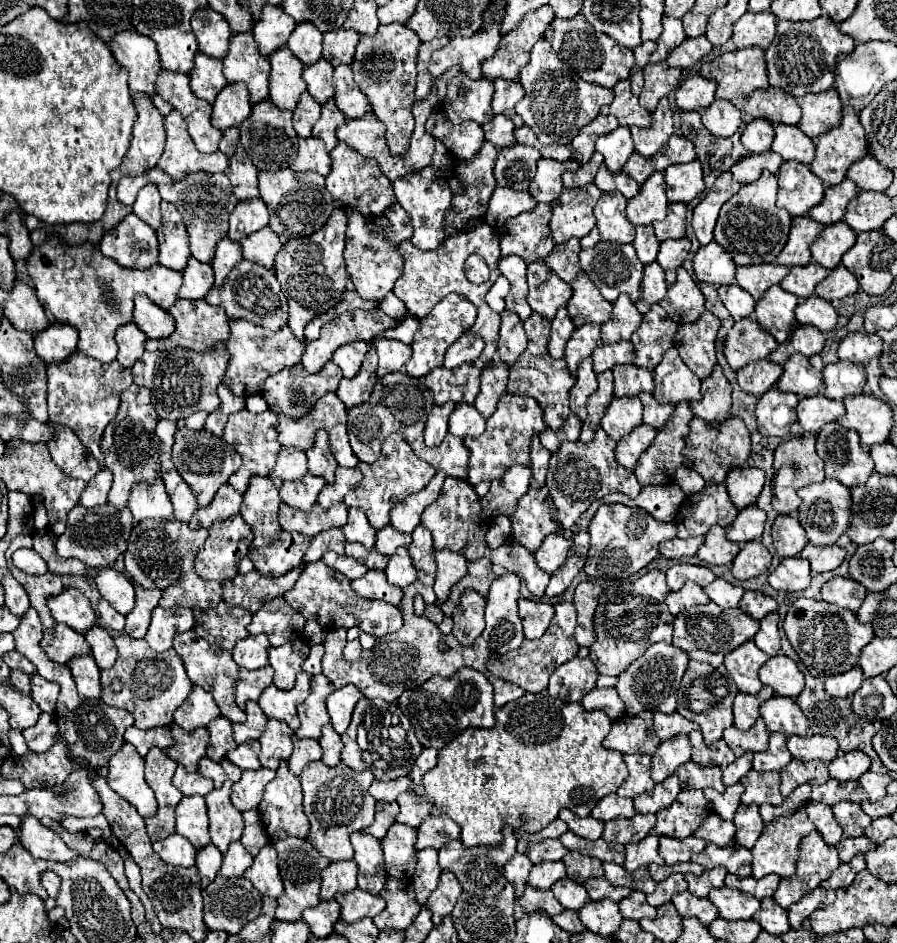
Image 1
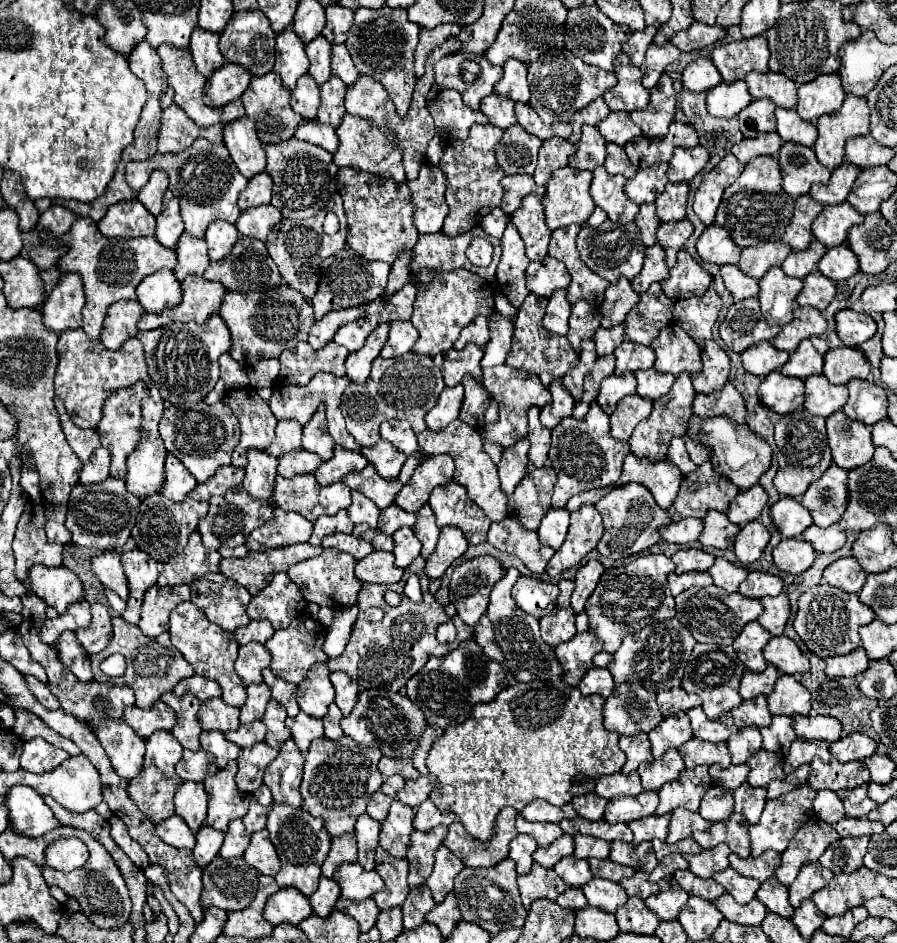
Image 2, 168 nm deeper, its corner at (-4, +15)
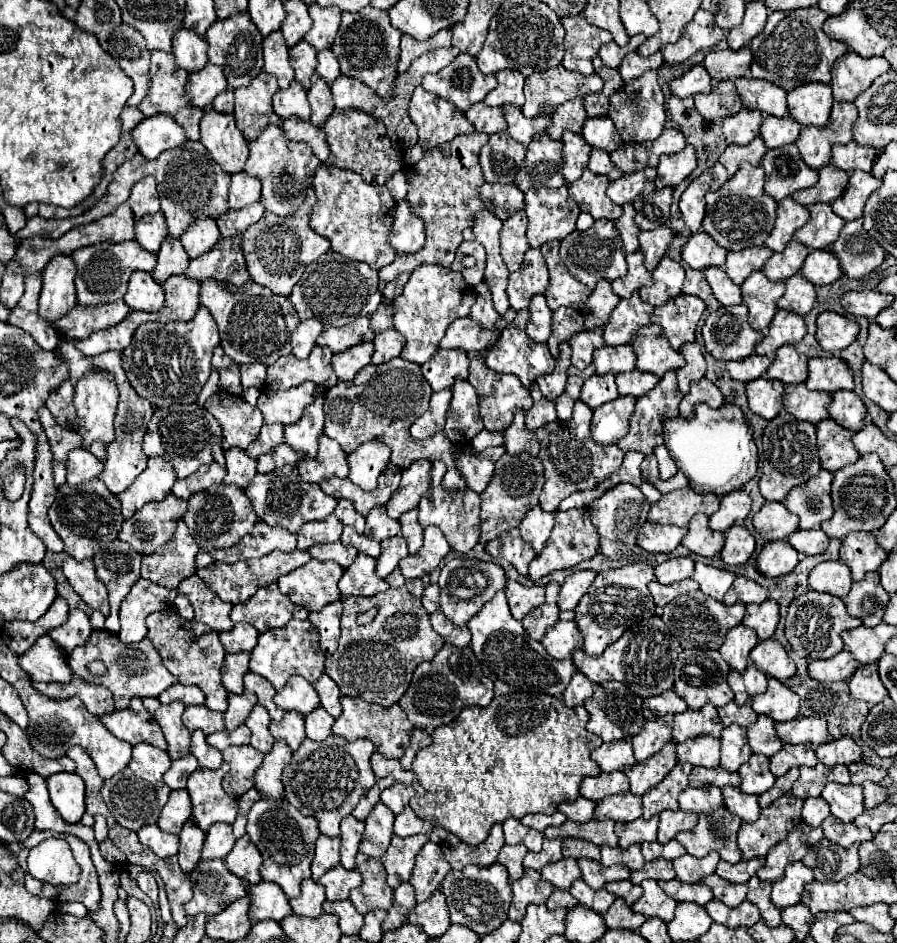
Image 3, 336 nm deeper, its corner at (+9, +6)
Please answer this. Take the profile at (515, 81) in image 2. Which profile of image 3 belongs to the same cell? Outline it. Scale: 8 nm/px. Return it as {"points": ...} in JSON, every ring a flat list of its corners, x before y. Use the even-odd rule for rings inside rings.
{"points":[[513,69,497,71,495,77,497,77,497,87,487,93,483,103,489,107,503,107,503,105,521,107,525,102,523,92,525,77]]}

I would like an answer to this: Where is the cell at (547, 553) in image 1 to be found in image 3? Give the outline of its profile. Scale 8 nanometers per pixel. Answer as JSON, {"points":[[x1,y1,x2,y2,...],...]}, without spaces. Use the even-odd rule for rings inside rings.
{"points":[[539,507,531,509,531,513,527,513,527,517,523,517,519,531,521,531,523,541,529,543,535,549,535,553,541,553,553,531,553,513,545,513]]}

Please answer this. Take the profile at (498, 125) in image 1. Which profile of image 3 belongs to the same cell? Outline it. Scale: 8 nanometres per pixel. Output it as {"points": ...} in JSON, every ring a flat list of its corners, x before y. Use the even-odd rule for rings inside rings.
{"points":[[475,103,471,109,465,111,465,117,469,123,473,123,475,131,481,131,487,135,507,129,501,107,487,107,485,103]]}

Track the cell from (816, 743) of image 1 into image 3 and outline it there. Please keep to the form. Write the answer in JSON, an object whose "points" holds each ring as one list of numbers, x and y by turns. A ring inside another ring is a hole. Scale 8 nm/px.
{"points":[[797,717,793,721,777,723,777,735,783,743,791,745,799,743,823,745,829,741,827,723,821,717]]}

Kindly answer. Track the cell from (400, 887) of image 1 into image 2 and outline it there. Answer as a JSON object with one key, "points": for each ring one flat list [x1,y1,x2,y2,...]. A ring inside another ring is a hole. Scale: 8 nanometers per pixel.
{"points":[[376,848,376,872,384,880,384,888,376,892,374,902,380,910,388,910,394,906,402,906,410,888,406,882,408,876,408,860,406,858,392,858,384,848]]}

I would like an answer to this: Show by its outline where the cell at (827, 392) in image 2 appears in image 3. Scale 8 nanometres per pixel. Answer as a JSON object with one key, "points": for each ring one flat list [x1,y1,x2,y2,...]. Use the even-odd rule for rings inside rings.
{"points":[[805,383,785,385,783,405,799,421,809,421,815,425,815,423,827,419,829,403,831,403,831,395,827,395,823,391,811,391,805,387]]}

